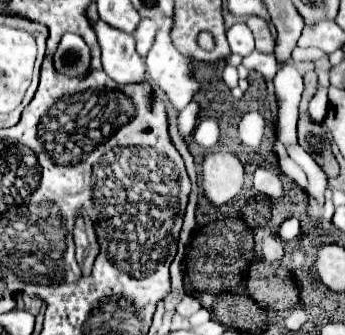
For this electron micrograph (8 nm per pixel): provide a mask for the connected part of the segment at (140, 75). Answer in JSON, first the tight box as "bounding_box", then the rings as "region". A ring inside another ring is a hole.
{"bounding_box":[93,22,147,84],"region":[[[105,22],[93,24],[99,44],[103,70],[117,84],[143,84],[147,82],[145,62],[135,50],[135,38],[121,30],[111,28]]]}

